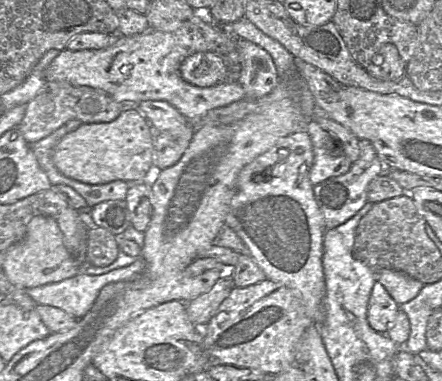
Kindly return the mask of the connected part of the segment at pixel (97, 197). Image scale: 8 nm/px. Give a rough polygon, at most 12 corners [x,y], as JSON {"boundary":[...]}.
{"boundary":[[50,177],[52,186],[67,185],[95,205],[125,200],[130,183],[86,184],[69,177]]}

